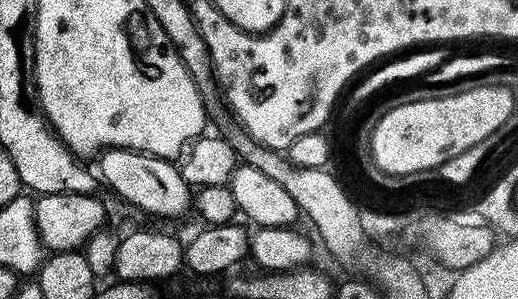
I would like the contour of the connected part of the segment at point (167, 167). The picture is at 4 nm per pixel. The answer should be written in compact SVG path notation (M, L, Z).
M107 148L102 151L97 162L100 178L102 173L111 192L119 194L128 205L146 214L155 214L158 218L178 218L186 209L191 209L192 187L171 159L157 158L154 154L144 154L137 150Z

